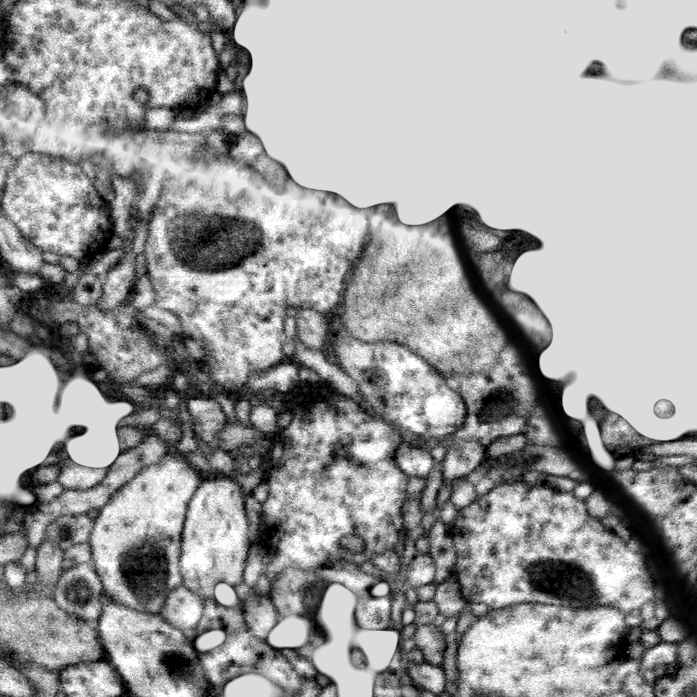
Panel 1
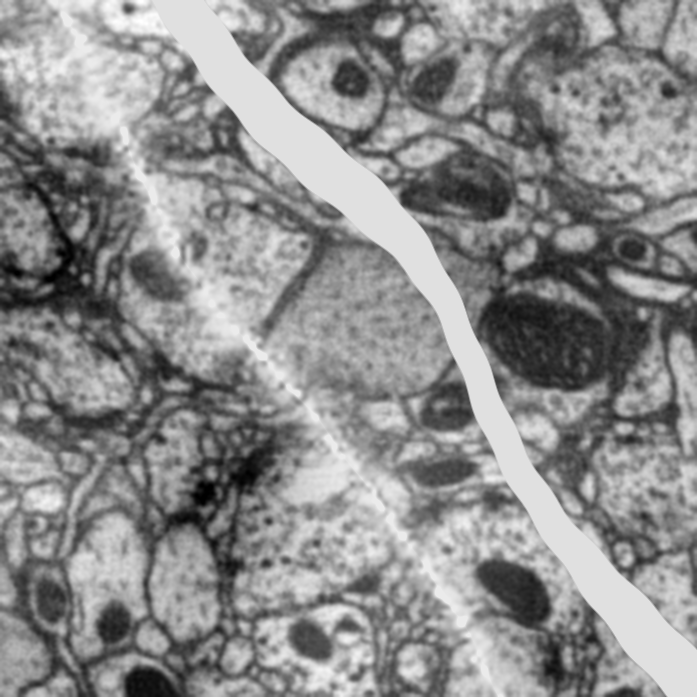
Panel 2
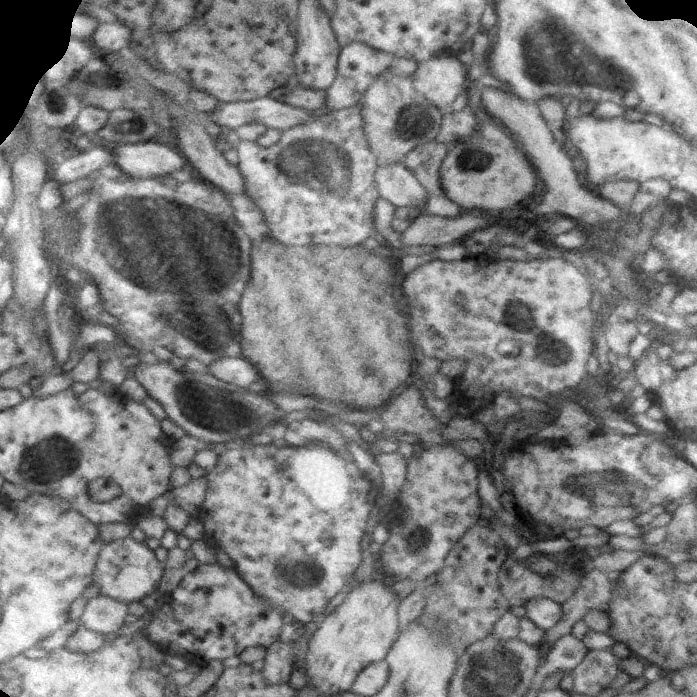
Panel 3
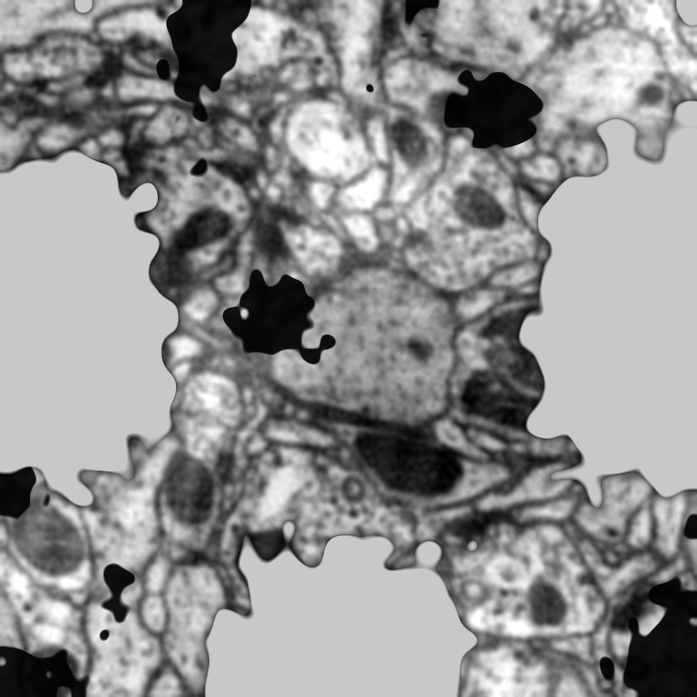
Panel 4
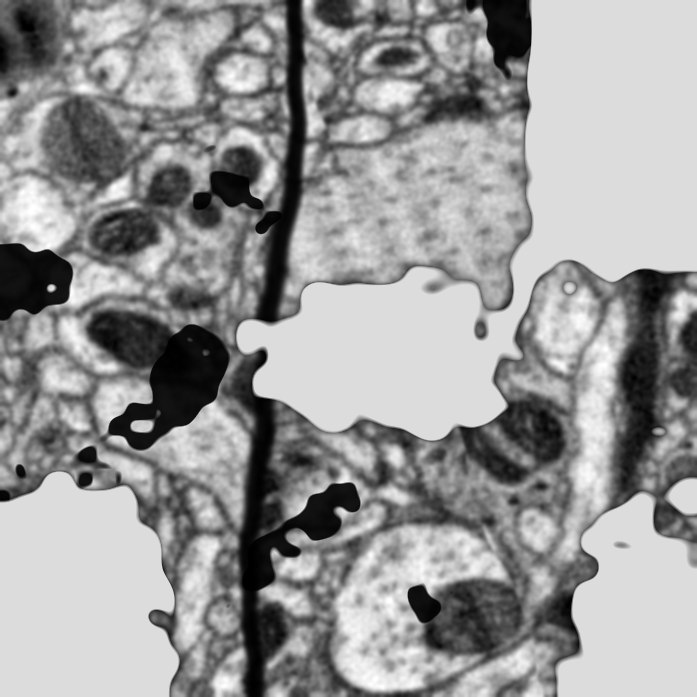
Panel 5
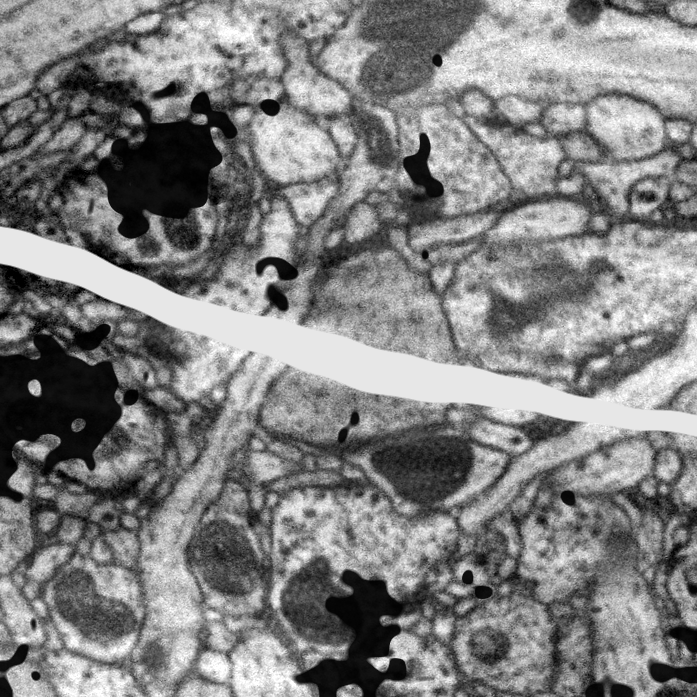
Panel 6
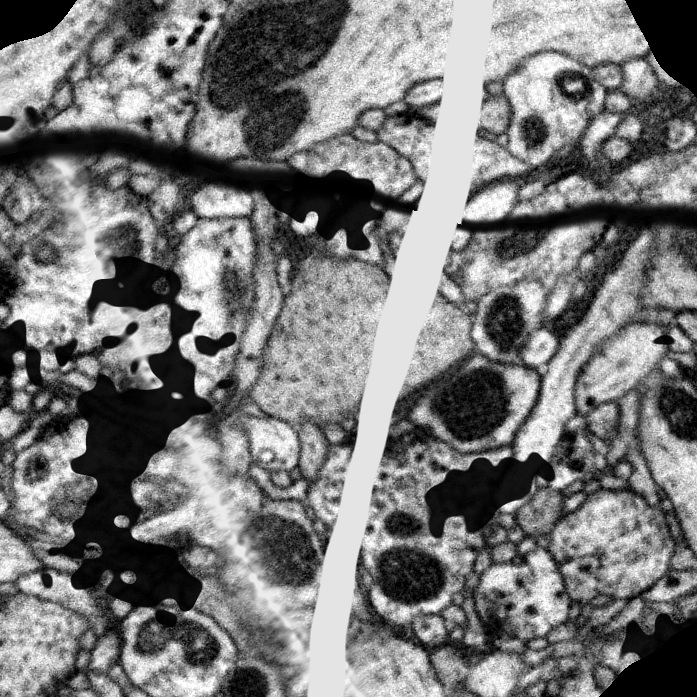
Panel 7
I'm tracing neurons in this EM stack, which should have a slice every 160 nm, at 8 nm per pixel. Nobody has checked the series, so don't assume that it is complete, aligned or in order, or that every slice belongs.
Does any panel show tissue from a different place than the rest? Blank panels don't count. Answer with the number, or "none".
5

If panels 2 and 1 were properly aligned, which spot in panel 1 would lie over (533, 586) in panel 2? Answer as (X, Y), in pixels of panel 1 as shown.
(593, 574)

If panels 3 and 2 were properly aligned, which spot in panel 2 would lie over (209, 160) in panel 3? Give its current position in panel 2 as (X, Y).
(564, 245)

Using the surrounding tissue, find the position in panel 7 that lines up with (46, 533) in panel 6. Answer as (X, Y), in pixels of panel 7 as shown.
(111, 607)

